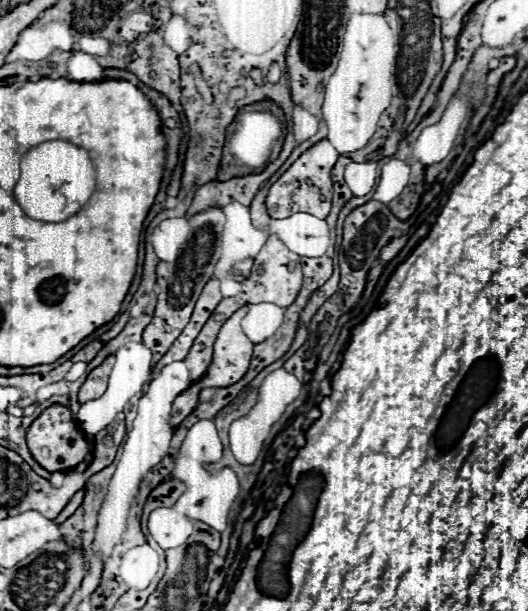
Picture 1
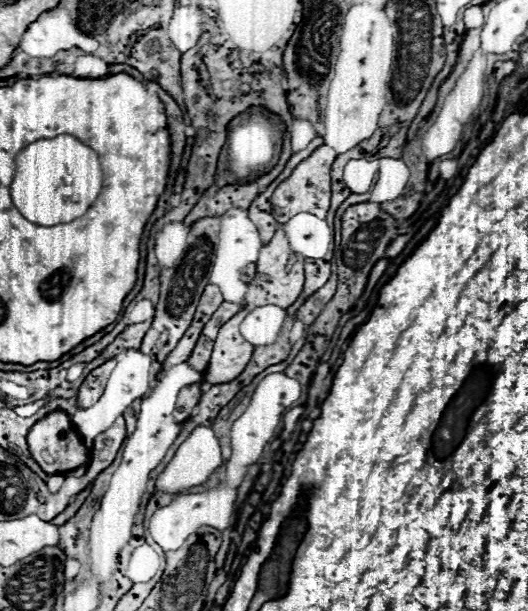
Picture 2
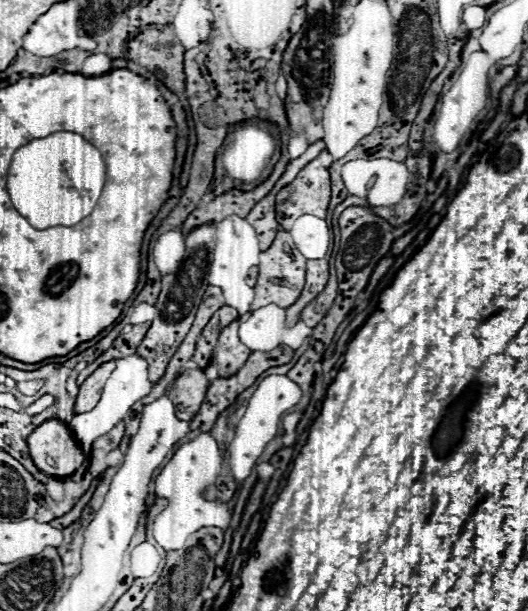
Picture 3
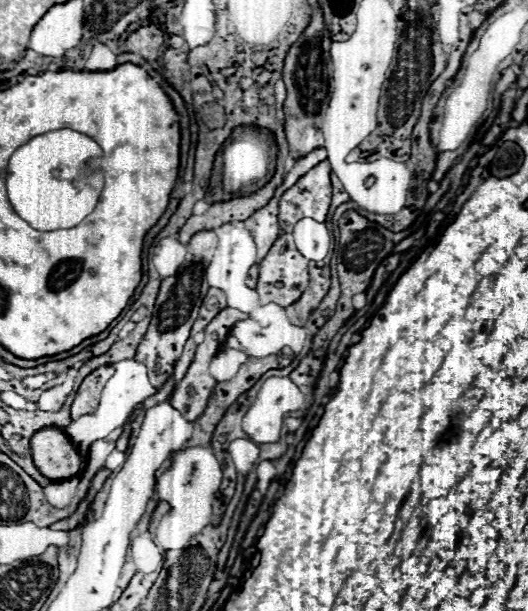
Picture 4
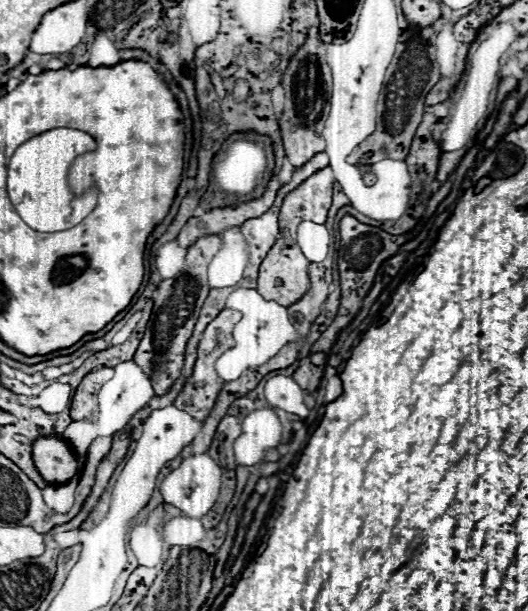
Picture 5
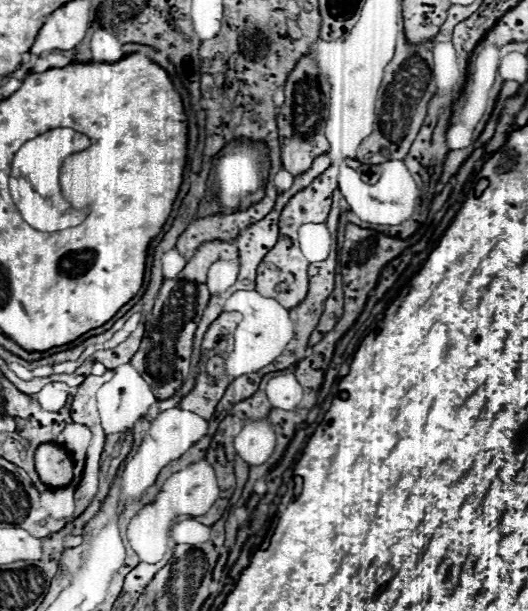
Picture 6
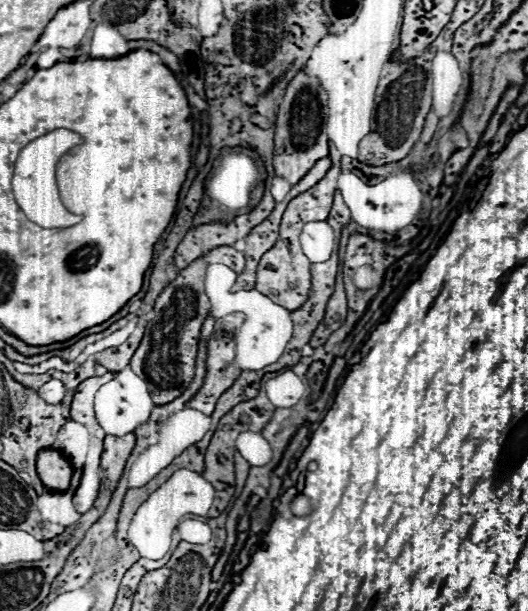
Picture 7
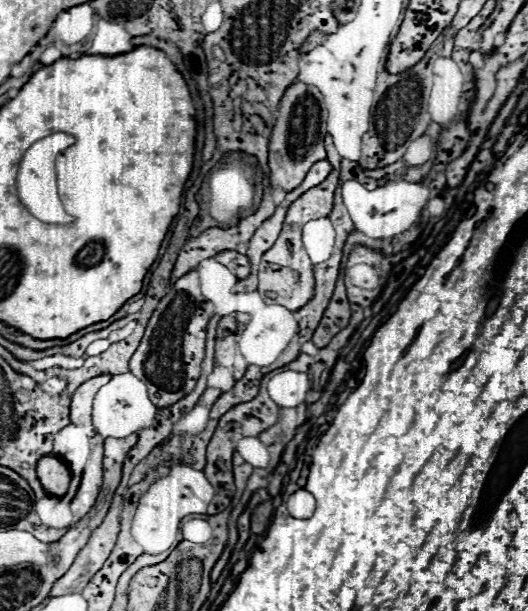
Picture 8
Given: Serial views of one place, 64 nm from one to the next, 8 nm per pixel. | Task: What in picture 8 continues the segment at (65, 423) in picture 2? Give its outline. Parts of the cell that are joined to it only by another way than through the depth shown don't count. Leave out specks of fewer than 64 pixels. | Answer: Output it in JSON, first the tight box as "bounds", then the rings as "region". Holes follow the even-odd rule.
{"bounds":[36,456,72,496],"region":[[[42,456],[38,460],[36,472],[38,472],[38,478],[40,478],[40,482],[48,494],[54,494],[54,496],[66,494],[72,474],[70,474],[70,468],[66,466],[66,462],[62,458]]]}

